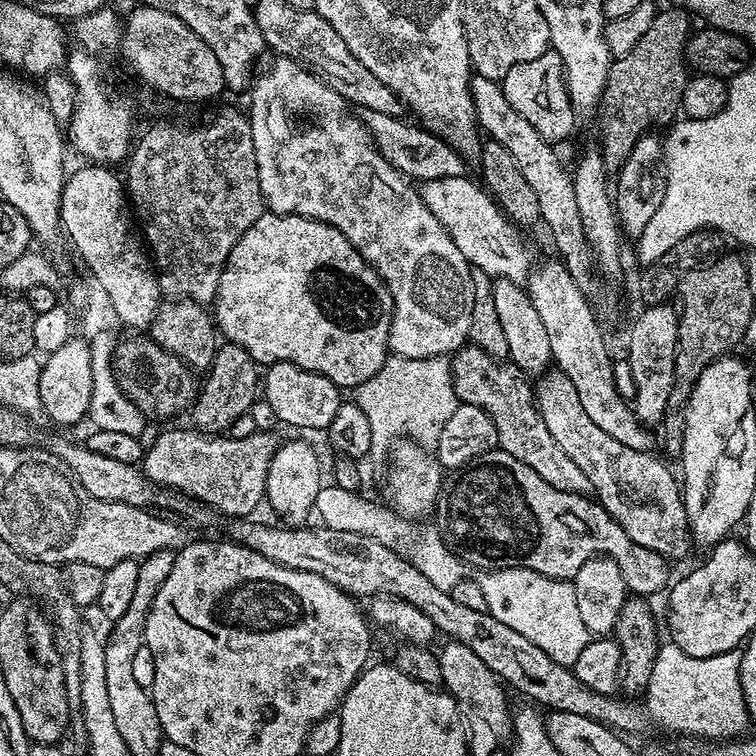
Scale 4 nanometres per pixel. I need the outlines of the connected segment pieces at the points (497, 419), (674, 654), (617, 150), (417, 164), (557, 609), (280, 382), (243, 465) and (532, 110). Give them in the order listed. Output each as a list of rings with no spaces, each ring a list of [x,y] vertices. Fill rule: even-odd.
[[[465,346],[451,357],[452,385],[459,403],[478,406],[490,414],[494,428],[498,430],[499,451],[518,458],[518,462],[526,462],[534,474],[546,478],[554,490],[566,490],[570,494],[589,495],[592,483],[578,465],[558,442],[554,442],[554,434],[546,430],[546,422],[542,422],[542,414],[536,406],[534,388],[529,377],[521,372],[515,364],[496,360],[481,348]]]
[[[661,643],[660,651],[656,654],[652,677],[648,683],[648,690],[646,693],[646,711],[655,723],[657,720],[662,727],[669,728],[672,732],[681,732],[679,735],[684,738],[703,738],[708,742],[725,742],[727,740],[739,737],[741,734],[747,733],[744,731],[750,727],[750,721],[748,719],[748,707],[744,705],[744,695],[742,694],[742,686],[740,685],[740,652],[735,650],[718,654],[716,657],[694,658],[688,657],[674,643]]]
[[[661,7],[650,30],[642,34],[642,38],[634,45],[634,50],[630,50],[630,54],[622,54],[613,59],[598,105],[598,151],[609,169],[620,169],[630,150],[634,150],[634,146],[642,137],[653,130],[660,130],[656,128],[663,129],[671,125],[677,119],[681,111],[682,94],[690,79],[686,49],[688,37],[694,28],[691,22],[693,23],[689,13],[683,8]]]
[[[362,110],[360,117],[364,128],[372,136],[372,143],[382,154],[382,158],[386,158],[386,162],[390,162],[390,166],[398,169],[405,178],[423,182],[438,178],[458,178],[465,175],[465,157],[436,133],[429,132],[426,128],[420,130],[412,124],[406,124],[406,120],[401,117],[377,111]]]
[[[493,568],[479,573],[478,579],[482,586],[482,595],[486,597],[487,612],[498,622],[506,622],[510,630],[518,630],[522,638],[534,642],[538,650],[550,654],[554,662],[571,668],[574,662],[578,662],[578,654],[582,654],[584,647],[588,645],[590,633],[582,623],[580,611],[578,611],[578,598],[571,580],[555,580],[546,578],[546,574],[538,574],[534,570],[525,568]]]
[[[278,362],[267,365],[262,376],[262,400],[284,424],[292,428],[320,428],[327,430],[338,414],[342,402],[342,390],[330,378],[317,372],[302,370],[290,362]],[[268,372],[268,373],[267,373]]]
[[[192,426],[187,427],[172,428],[169,432],[164,430],[159,433],[154,446],[147,449],[142,461],[144,475],[149,476],[157,486],[171,486],[175,491],[187,494],[197,502],[203,502],[209,509],[217,508],[218,511],[225,512],[225,517],[251,517],[255,513],[252,511],[265,499],[266,474],[270,470],[270,462],[276,453],[278,440],[263,430],[257,430],[248,438],[232,440],[227,434],[209,434]]]
[[[549,50],[531,62],[518,62],[518,66],[513,66],[510,74],[504,76],[502,87],[506,102],[510,102],[510,106],[514,106],[514,110],[518,110],[544,140],[564,140],[575,130],[578,113],[568,97],[562,58],[556,52]]]

